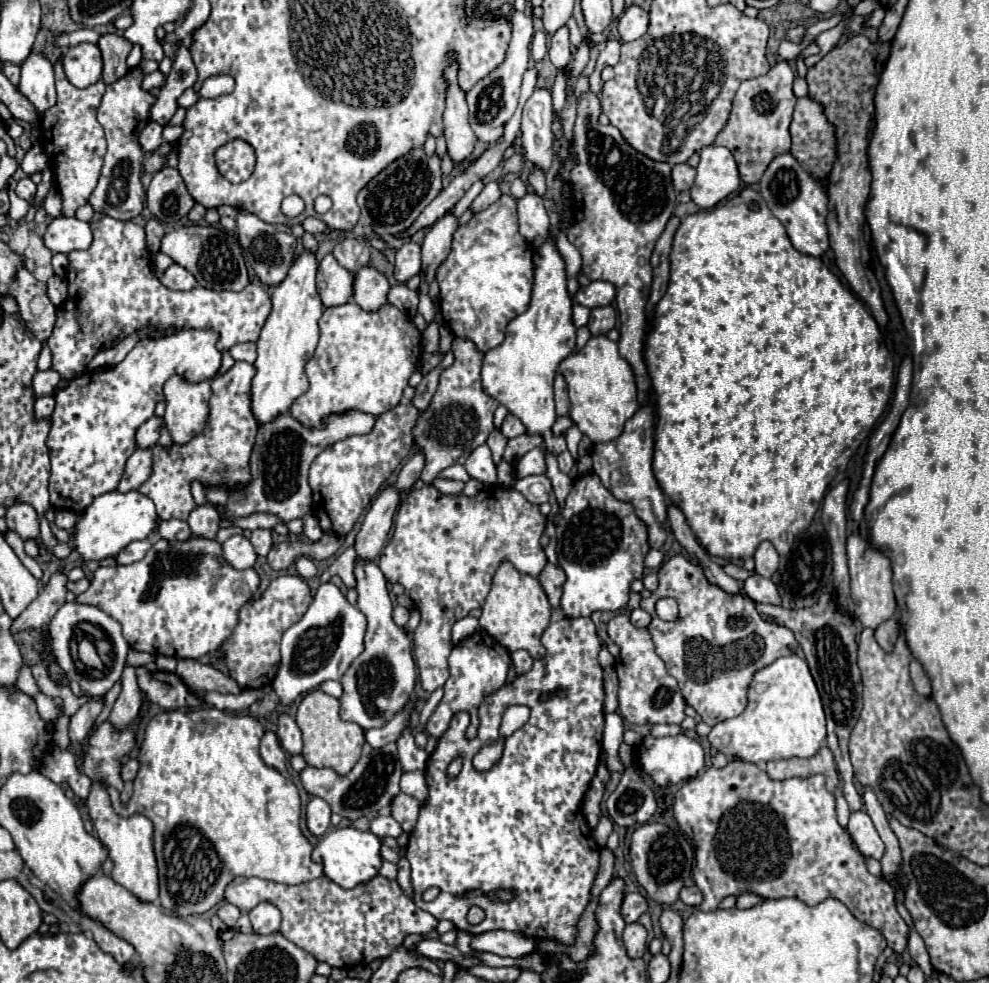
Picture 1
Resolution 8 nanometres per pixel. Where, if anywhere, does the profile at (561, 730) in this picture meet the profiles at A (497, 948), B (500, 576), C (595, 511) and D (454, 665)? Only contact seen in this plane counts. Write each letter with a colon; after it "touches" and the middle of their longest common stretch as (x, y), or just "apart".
A: touches (508, 931)
B: touches (544, 643)
C: touches (578, 617)
D: touches (490, 692)

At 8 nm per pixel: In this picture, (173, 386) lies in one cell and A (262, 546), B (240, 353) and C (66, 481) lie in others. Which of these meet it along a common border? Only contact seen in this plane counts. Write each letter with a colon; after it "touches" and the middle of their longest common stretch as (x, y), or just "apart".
A: apart
B: apart
C: touches (182, 377)

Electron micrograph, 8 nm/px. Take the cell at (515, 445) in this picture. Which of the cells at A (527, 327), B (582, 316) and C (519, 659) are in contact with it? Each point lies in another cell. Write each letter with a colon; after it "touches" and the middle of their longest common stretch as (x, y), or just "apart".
A: touches (536, 435)
B: apart
C: apart

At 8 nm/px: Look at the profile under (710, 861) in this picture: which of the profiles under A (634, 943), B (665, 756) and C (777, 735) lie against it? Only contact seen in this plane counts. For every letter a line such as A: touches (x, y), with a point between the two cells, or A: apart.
A: apart
B: touches (690, 778)
C: touches (751, 762)

